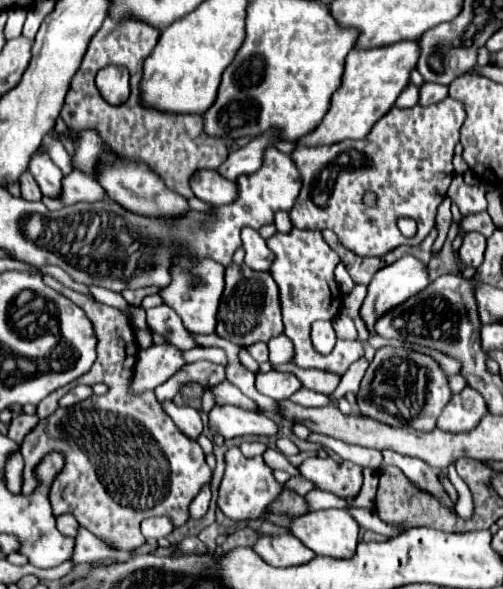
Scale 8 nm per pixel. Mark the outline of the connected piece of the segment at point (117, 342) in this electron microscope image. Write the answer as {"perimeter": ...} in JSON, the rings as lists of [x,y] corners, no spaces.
{"perimeter":[[[44,275],[44,283],[82,307],[94,323],[98,337],[96,363],[72,385],[102,382],[108,385],[108,391],[74,407],[56,409],[62,397],[62,389],[58,389],[36,407],[36,415],[46,419],[40,419],[20,445],[20,453],[24,457],[22,493],[30,495],[38,487],[38,461],[52,451],[62,453],[64,467],[54,477],[48,493],[54,517],[72,513],[84,529],[94,533],[106,545],[130,551],[138,547],[140,523],[144,519],[168,515],[176,527],[184,523],[190,501],[206,483],[210,483],[212,469],[204,461],[202,447],[174,425],[160,407],[153,390],[146,390],[140,395],[131,392],[134,365],[138,361],[138,343],[126,315],[116,307],[102,305],[88,295],[64,287],[50,275]]]}

